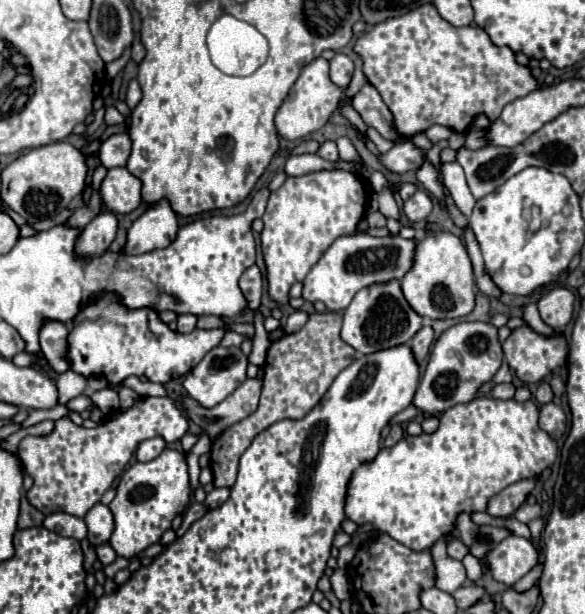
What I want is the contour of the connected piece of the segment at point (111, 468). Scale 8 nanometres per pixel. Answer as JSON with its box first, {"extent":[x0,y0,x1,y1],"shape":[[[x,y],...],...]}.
{"extent":[20,396,188,546],"shape":[[[150,396],[138,398],[136,406],[126,412],[112,412],[98,428],[80,428],[74,426],[68,418],[56,420],[56,428],[50,436],[26,436],[20,440],[20,460],[34,480],[34,486],[28,492],[28,500],[44,514],[66,512],[78,518],[86,516],[84,522],[88,526],[88,540],[94,546],[104,544],[114,532],[114,516],[108,506],[98,502],[126,468],[136,446],[142,440],[154,436],[160,436],[166,442],[176,442],[186,434],[186,430],[188,420],[184,418],[176,400]]]}

